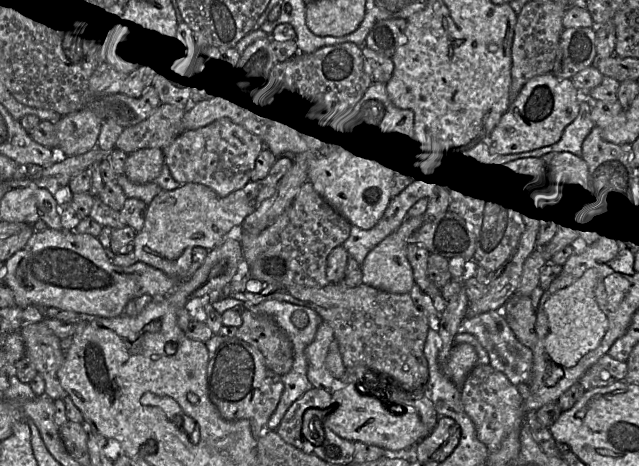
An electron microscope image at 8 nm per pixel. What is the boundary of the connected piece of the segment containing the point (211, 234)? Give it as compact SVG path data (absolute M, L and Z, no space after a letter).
M278 157L265 178L249 181L243 188L225 197L199 183L186 183L174 190L162 190L147 205L144 226L136 233L129 252L116 254L112 263L127 267L143 262L173 279L186 280L193 263L193 248L203 247L210 251L240 229L244 219L274 194L278 182L292 164L293 160L289 157Z

